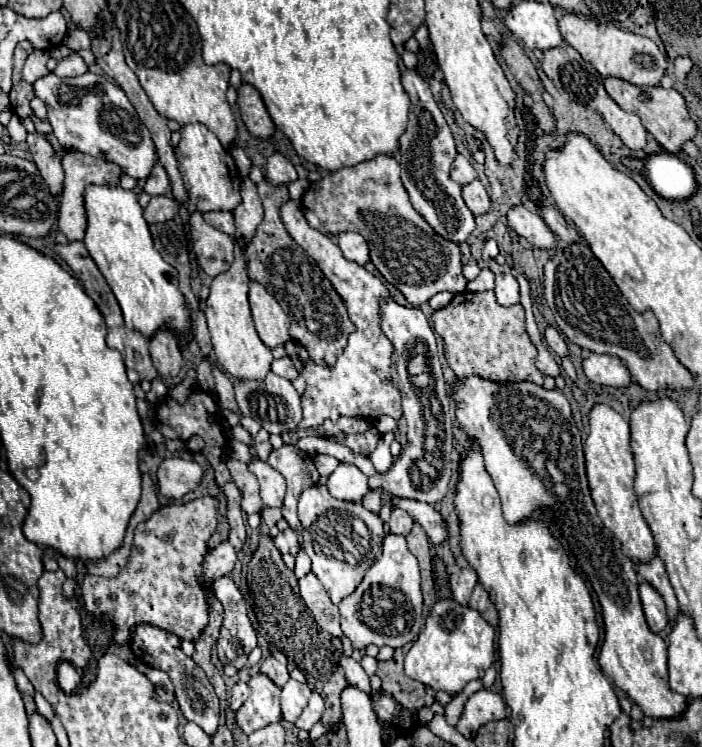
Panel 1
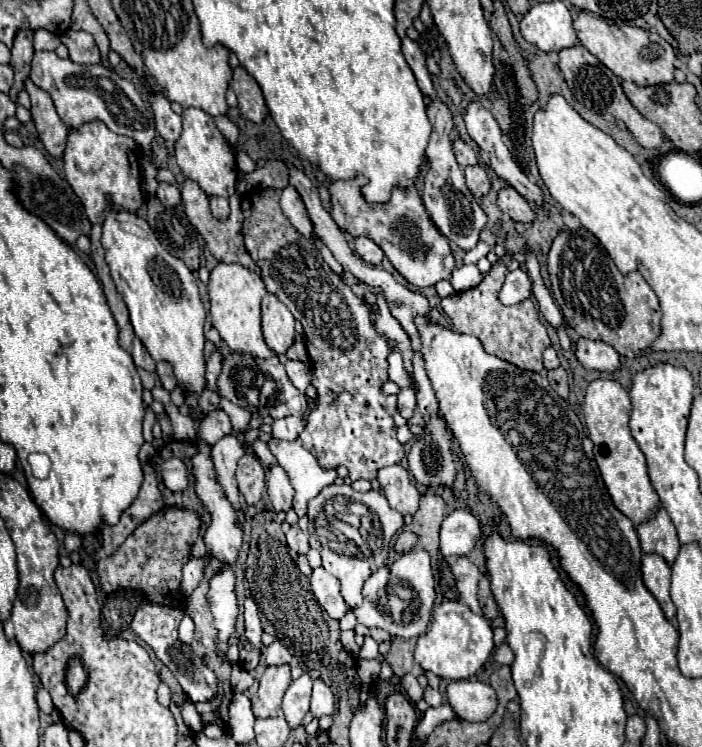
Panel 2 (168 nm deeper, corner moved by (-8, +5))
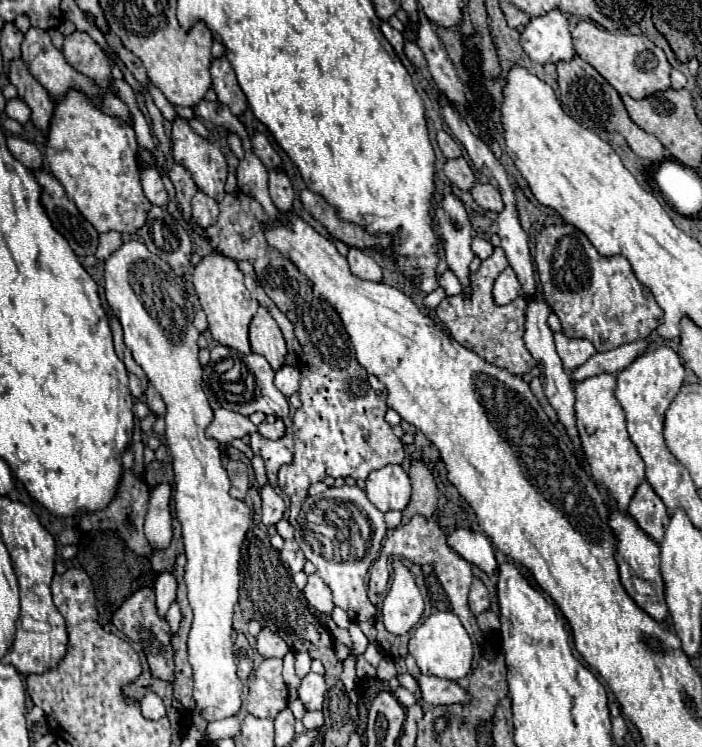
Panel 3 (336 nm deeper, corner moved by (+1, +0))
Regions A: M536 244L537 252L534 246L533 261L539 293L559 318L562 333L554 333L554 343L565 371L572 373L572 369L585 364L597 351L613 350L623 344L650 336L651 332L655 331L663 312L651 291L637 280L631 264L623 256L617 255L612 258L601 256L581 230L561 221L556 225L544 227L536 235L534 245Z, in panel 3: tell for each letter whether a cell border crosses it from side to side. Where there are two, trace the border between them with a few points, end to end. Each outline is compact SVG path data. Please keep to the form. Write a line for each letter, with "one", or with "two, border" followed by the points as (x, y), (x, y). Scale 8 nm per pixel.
A: two, border (561, 333), (568, 337), (588, 339), (597, 350)

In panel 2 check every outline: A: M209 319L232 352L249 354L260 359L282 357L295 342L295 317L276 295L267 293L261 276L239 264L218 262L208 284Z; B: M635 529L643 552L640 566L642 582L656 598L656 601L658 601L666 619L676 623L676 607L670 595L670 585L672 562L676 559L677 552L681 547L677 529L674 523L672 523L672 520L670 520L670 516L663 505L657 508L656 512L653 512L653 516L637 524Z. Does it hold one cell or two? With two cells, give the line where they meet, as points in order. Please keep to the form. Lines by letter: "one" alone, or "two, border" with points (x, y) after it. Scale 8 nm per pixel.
A: two, border (266, 292), (260, 301), (260, 329), (265, 344), (276, 355)
B: two, border (643, 553), (655, 552), (670, 566)

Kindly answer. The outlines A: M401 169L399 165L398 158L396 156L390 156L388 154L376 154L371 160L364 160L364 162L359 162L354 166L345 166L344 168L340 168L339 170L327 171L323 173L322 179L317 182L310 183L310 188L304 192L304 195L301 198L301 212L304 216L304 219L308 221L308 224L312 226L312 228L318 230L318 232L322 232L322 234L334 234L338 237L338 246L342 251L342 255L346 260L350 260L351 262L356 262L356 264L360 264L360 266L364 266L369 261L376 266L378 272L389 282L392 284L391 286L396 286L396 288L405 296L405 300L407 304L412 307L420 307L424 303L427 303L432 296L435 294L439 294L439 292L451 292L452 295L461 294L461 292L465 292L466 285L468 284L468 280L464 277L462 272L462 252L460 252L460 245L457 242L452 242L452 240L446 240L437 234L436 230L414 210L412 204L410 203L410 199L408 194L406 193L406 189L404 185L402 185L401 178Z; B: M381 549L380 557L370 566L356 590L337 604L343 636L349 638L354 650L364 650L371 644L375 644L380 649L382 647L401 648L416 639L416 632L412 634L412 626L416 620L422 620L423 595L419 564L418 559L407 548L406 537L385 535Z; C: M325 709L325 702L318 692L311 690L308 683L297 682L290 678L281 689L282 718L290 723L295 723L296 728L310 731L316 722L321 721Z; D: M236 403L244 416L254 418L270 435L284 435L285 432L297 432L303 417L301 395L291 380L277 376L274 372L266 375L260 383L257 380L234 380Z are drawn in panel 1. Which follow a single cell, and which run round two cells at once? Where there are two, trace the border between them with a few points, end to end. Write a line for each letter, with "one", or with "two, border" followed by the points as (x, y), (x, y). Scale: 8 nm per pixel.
A: two, border (336, 234), (345, 230), (356, 231), (365, 240), (369, 260)
B: one
C: two, border (313, 691), (309, 695), (303, 710), (294, 720), (295, 722)
D: one

